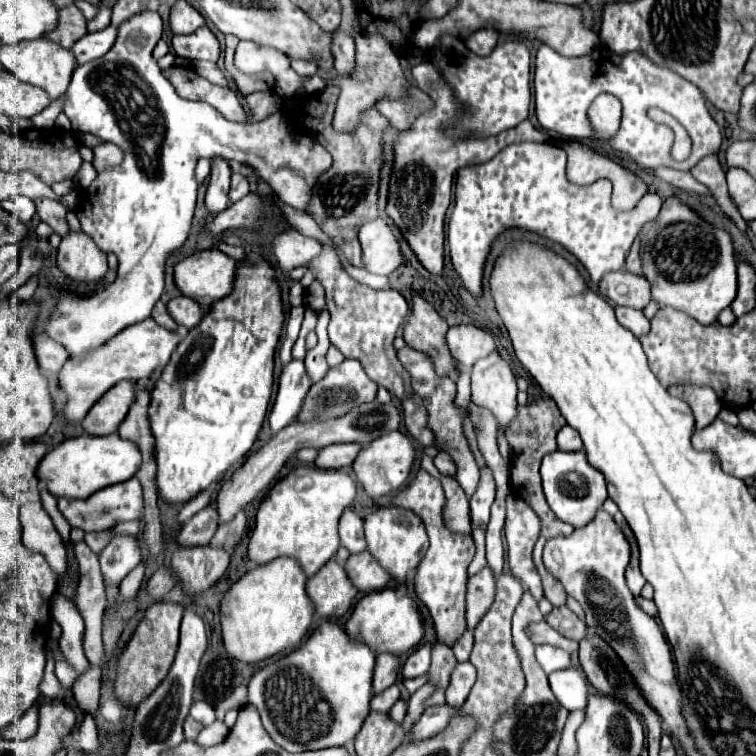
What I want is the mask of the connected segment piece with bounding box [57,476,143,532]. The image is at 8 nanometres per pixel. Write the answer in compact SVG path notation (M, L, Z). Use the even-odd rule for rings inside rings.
M133 476L121 484L113 484L107 486L103 490L97 490L93 496L89 496L87 500L71 500L71 498L59 498L59 510L61 514L67 518L67 522L73 528L81 528L85 532L101 532L107 530L119 522L125 520L135 520L141 518L141 510L143 510L143 492L139 486L139 480Z

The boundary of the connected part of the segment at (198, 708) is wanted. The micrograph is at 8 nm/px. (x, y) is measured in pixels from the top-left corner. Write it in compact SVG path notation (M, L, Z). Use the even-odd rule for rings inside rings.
M195 702L195 704L191 706L191 716L193 716L197 722L201 722L203 726L209 726L209 724L215 720L215 710L213 710L213 706L207 704L207 702Z

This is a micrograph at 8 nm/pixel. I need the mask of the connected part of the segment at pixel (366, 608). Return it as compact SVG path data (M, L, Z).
M385 588L385 590L363 596L355 604L355 608L345 624L345 632L349 634L351 640L367 644L375 654L389 652L389 654L399 656L399 654L405 654L407 650L415 648L421 642L423 624L421 624L421 616L417 612L415 602L405 594L403 588Z

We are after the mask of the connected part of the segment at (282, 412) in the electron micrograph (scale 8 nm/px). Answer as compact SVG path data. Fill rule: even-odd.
M293 358L289 364L283 366L281 376L279 376L277 398L269 414L273 432L279 432L291 420L295 420L295 414L299 414L303 398L307 396L309 388L311 388L311 378L305 370L303 360Z

